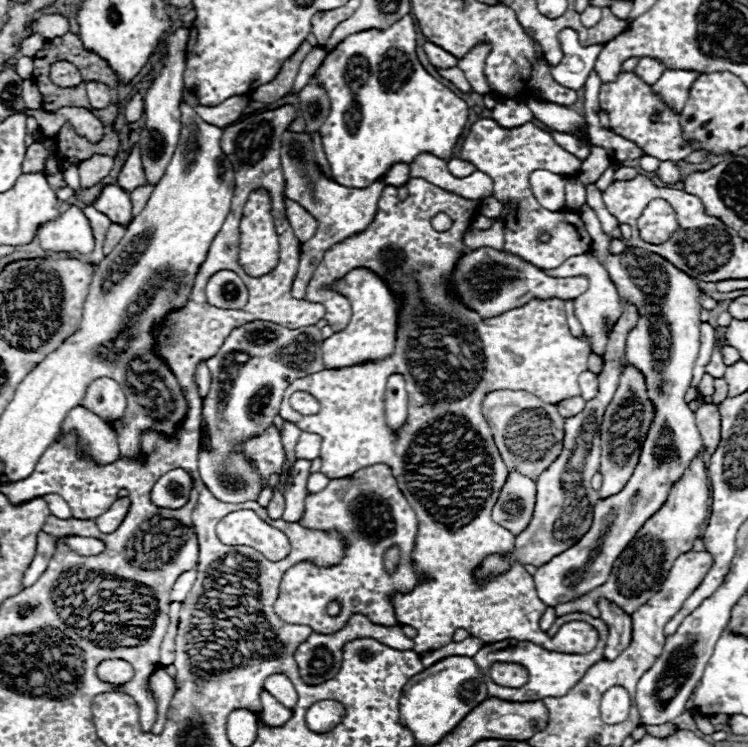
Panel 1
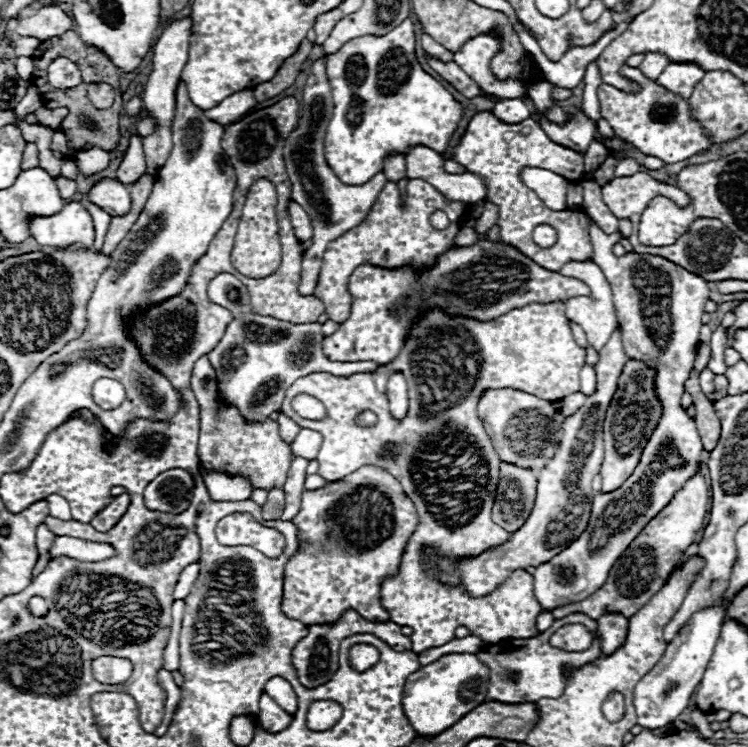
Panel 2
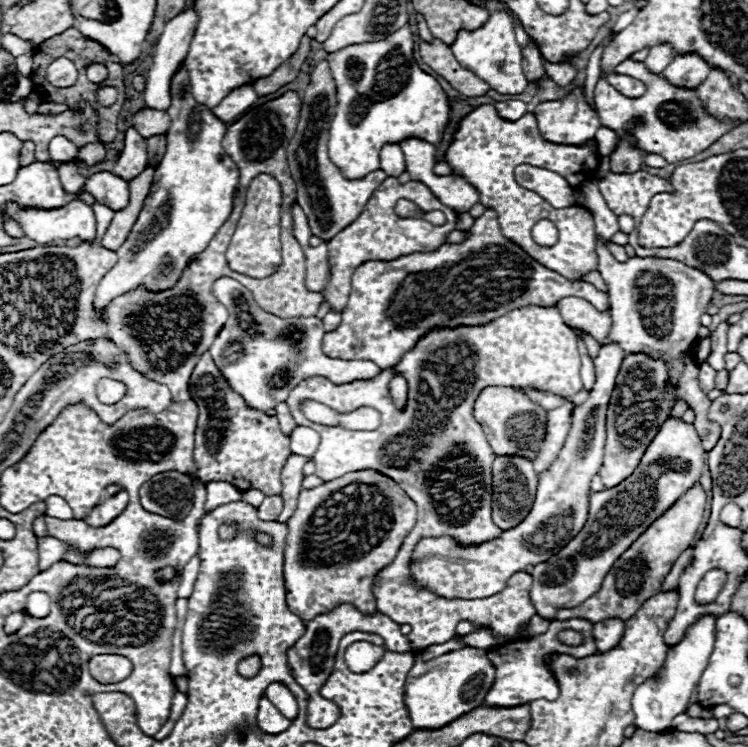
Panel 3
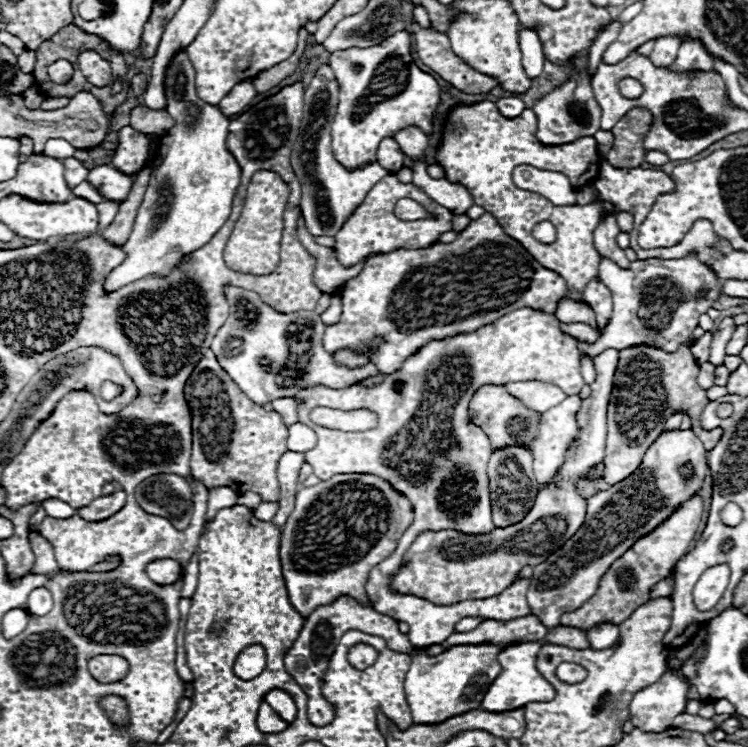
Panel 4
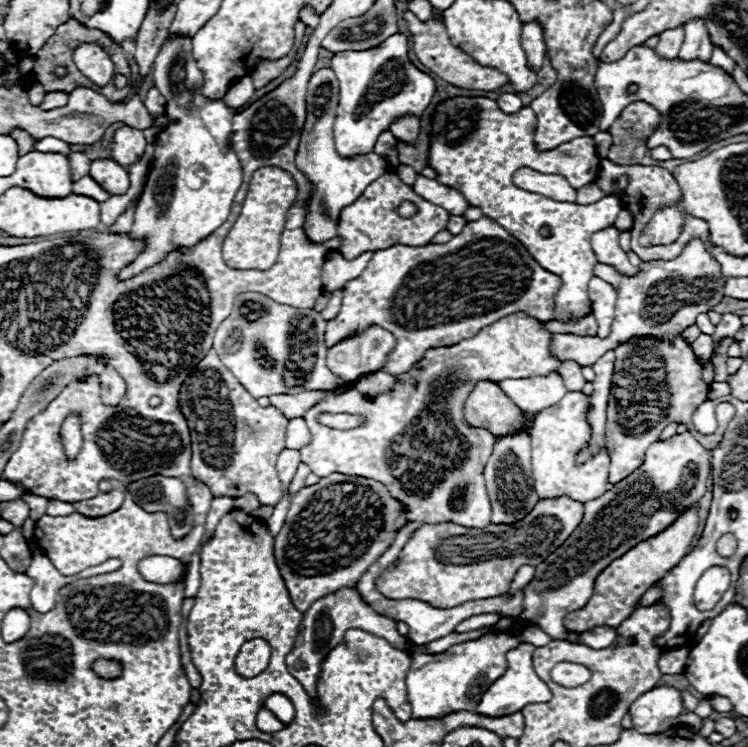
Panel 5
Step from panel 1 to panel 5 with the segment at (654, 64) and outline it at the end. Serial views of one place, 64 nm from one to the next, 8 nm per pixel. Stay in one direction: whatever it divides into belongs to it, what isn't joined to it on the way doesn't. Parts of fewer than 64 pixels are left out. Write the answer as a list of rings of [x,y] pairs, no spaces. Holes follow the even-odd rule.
[[[674,28],[674,30],[666,30],[660,34],[660,40],[656,44],[656,54],[660,58],[666,58],[666,60],[672,60],[678,56],[678,50],[682,46],[682,40],[684,40],[684,28]]]

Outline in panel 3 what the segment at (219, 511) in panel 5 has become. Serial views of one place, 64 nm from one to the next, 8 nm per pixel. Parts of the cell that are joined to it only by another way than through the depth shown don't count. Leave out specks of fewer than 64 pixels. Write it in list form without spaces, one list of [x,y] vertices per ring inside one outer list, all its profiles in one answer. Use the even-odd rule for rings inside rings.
[[[208,482],[208,500],[206,500],[206,510],[216,508],[218,504],[228,504],[228,502],[238,502],[244,496],[244,490],[238,490],[230,482]]]

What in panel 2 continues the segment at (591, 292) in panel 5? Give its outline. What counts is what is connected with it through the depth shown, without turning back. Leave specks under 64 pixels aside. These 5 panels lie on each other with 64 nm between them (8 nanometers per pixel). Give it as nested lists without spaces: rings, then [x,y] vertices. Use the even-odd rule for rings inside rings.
[[[484,202],[482,206],[484,206],[484,212],[482,212],[482,216],[476,220],[476,226],[474,226],[476,232],[480,232],[480,234],[488,232],[488,230],[498,222],[498,206],[492,204],[492,202]],[[480,240],[474,246],[444,252],[436,268],[420,278],[416,278],[410,268],[384,270],[370,264],[358,266],[348,278],[348,292],[352,298],[352,312],[348,320],[340,324],[340,330],[324,338],[324,354],[332,362],[372,360],[376,364],[388,364],[400,352],[414,316],[424,306],[440,306],[450,314],[474,316],[476,320],[494,320],[532,302],[546,304],[572,296],[586,296],[590,288],[578,278],[558,276],[534,264],[504,242],[494,244]]]

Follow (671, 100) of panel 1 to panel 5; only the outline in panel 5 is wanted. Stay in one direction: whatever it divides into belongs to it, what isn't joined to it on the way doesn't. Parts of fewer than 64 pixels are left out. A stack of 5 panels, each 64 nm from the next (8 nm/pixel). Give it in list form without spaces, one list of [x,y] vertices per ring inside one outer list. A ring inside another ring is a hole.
[[[692,20],[684,28],[684,42],[678,54],[680,60],[704,60],[710,62],[712,58],[712,44],[708,38],[708,32],[700,20]]]

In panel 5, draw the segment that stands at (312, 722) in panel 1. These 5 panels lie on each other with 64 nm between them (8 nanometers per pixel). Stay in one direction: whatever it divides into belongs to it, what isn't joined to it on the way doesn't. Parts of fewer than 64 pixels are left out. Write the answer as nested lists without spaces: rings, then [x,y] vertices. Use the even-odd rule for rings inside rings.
[[[342,588],[342,592],[334,592],[334,594],[330,594],[330,596],[322,598],[322,600],[316,600],[310,606],[310,610],[304,614],[302,624],[300,624],[300,632],[296,636],[296,644],[294,644],[292,652],[286,656],[288,672],[304,686],[306,692],[314,692],[312,698],[316,696],[314,688],[316,688],[316,682],[318,682],[318,676],[320,676],[322,662],[324,662],[326,654],[340,644],[340,638],[336,638],[336,636],[344,636],[344,632],[350,630],[350,628],[360,628],[360,630],[366,630],[366,632],[376,634],[380,638],[386,638],[394,648],[400,648],[400,650],[408,650],[408,646],[410,646],[408,638],[398,634],[396,622],[392,618],[376,614],[358,596],[358,592],[352,590],[352,588]]]

